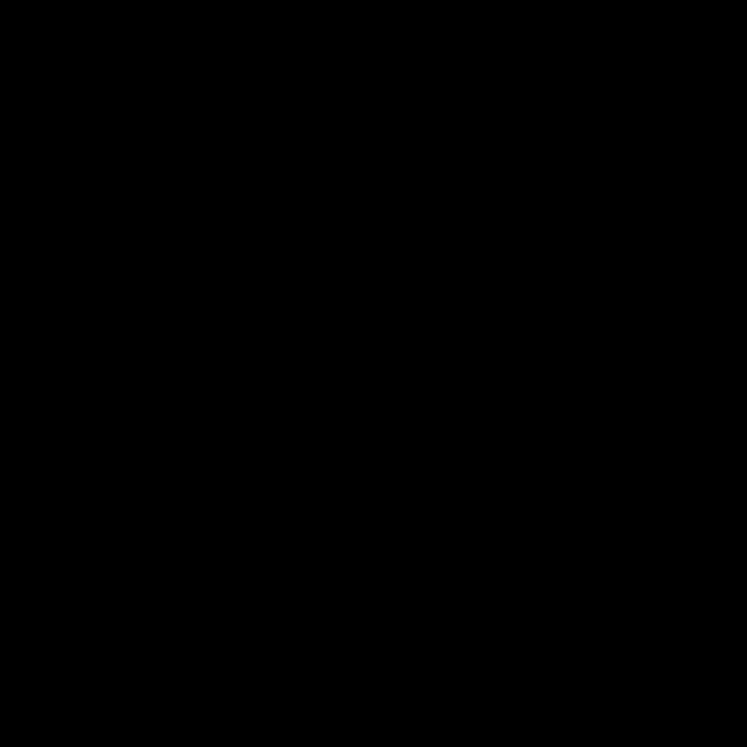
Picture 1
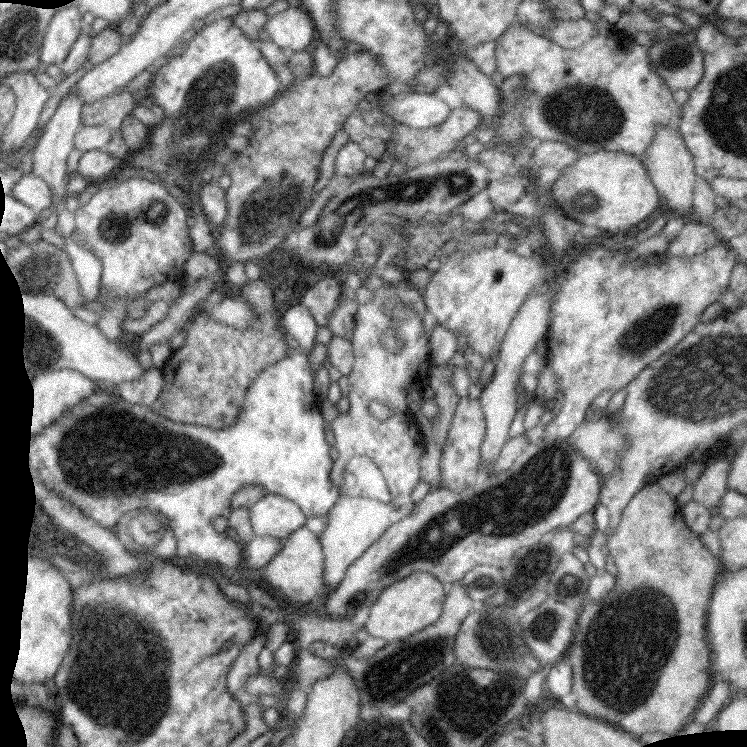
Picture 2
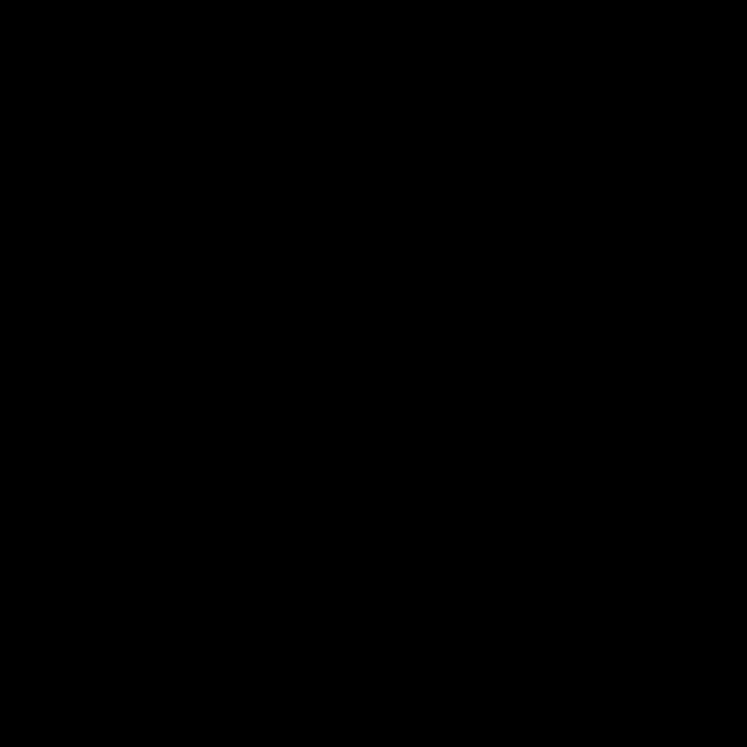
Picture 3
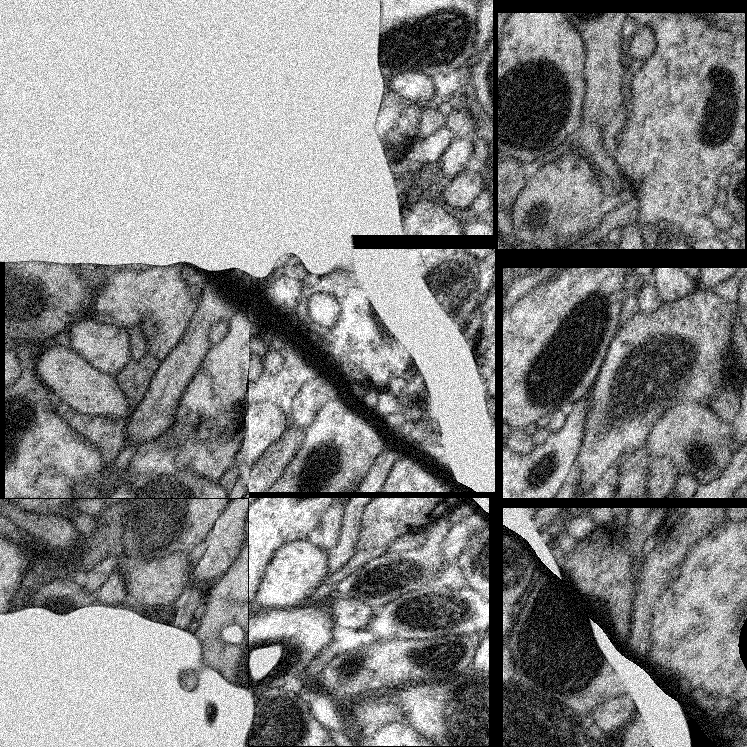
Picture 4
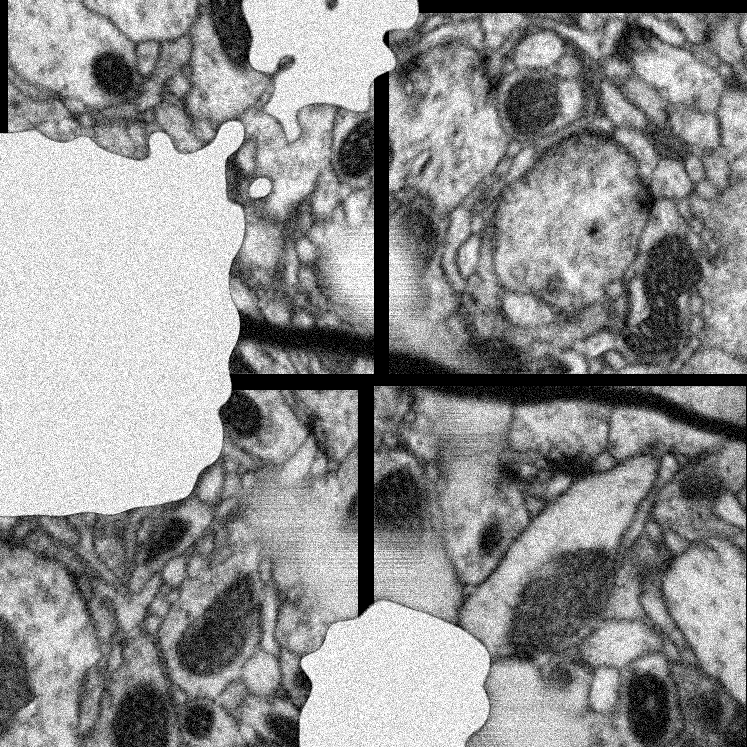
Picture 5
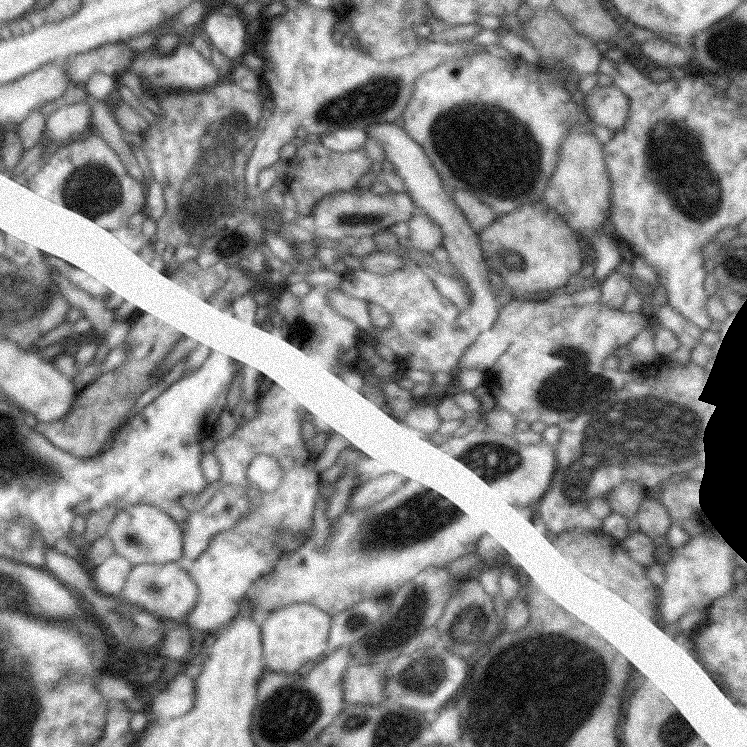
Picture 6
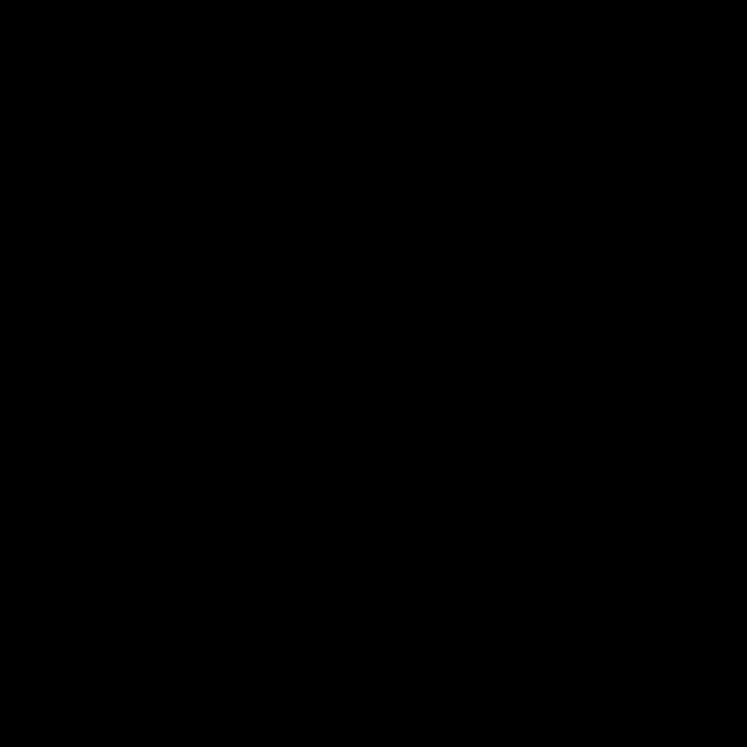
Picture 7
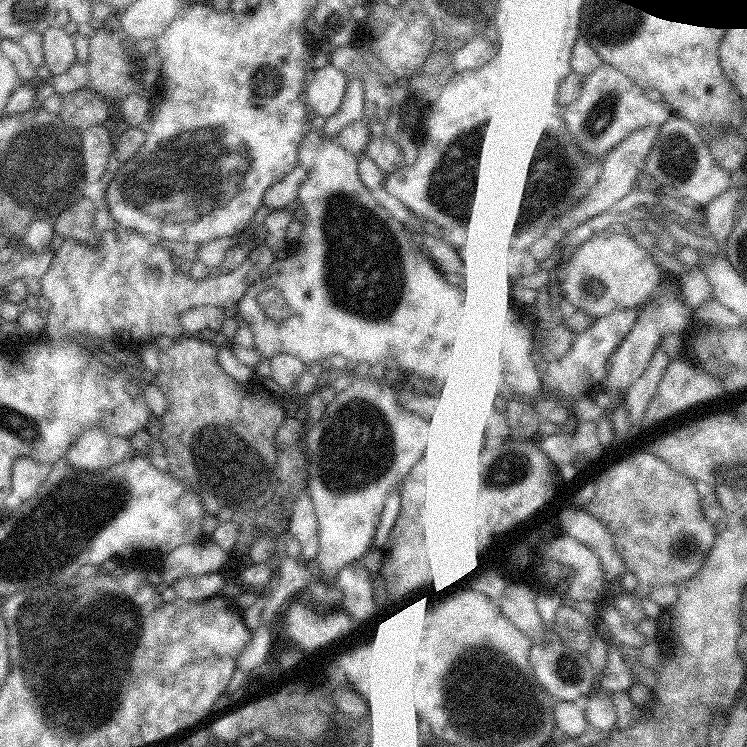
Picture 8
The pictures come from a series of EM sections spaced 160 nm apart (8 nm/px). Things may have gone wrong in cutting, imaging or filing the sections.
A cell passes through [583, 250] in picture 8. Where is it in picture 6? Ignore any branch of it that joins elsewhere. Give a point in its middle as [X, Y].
[535, 253]

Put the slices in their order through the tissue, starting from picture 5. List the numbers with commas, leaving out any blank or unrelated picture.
5, 4, 6, 2, 8

